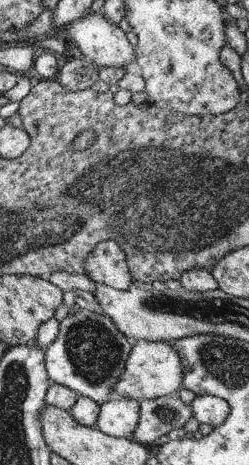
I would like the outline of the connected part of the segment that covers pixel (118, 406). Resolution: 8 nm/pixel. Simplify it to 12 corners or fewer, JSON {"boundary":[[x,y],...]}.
{"boundary":[[119,398],[100,405],[95,427],[131,439],[140,402]]}

